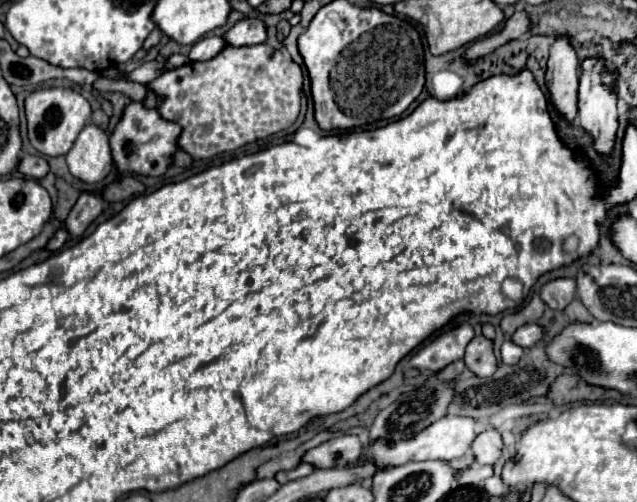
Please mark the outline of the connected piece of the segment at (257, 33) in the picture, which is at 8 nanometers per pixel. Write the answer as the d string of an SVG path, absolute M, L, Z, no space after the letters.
M243 18L225 34L225 40L231 46L261 44L267 40L267 26L259 18Z

